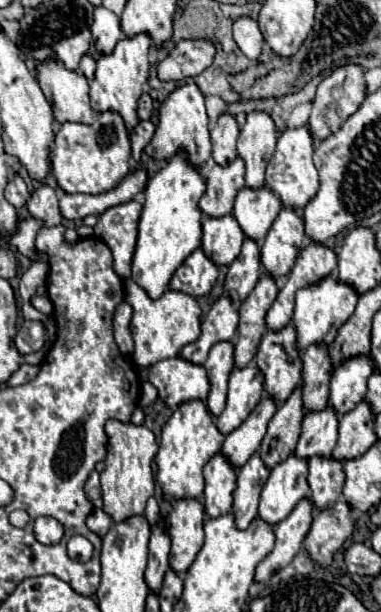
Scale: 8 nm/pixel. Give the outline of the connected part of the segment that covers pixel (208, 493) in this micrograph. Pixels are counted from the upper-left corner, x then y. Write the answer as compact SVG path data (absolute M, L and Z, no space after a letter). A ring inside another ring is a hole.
M222 452L212 456L210 462L204 466L204 480L204 508L208 518L228 514L234 502L232 494L236 488L236 468Z

